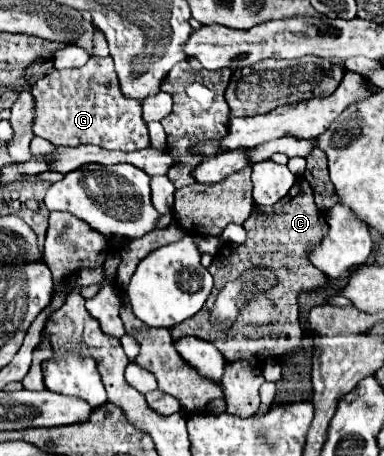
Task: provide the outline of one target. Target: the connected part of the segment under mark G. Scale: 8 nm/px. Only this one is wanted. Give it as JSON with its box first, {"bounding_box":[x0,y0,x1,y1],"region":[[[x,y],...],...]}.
{"bounding_box":[29,57,149,151],"region":[[[91,57],[79,69],[53,69],[33,83],[29,91],[35,99],[33,133],[53,145],[97,145],[119,151],[149,147],[147,125],[141,119],[141,103],[123,97],[111,57]]]}

